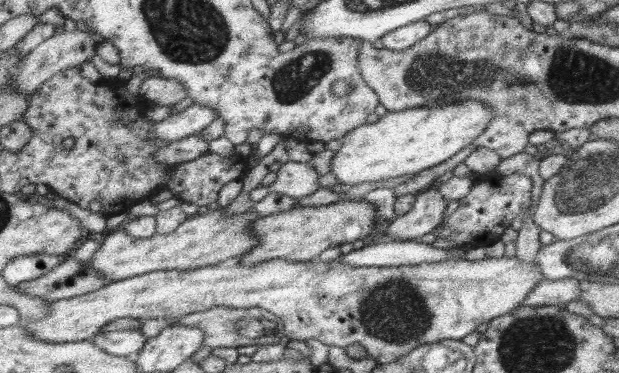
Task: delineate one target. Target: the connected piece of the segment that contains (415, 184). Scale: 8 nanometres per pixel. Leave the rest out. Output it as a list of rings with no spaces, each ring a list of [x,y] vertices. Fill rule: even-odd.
[[[469,144],[464,147],[459,153],[456,153],[453,157],[450,157],[447,161],[440,163],[436,166],[431,166],[429,169],[420,171],[415,176],[406,182],[398,184],[393,187],[396,197],[403,197],[408,193],[417,194],[418,192],[425,191],[437,184],[437,178],[443,175],[446,171],[453,171],[459,163],[464,160],[465,156],[473,153],[476,150],[475,144]]]

